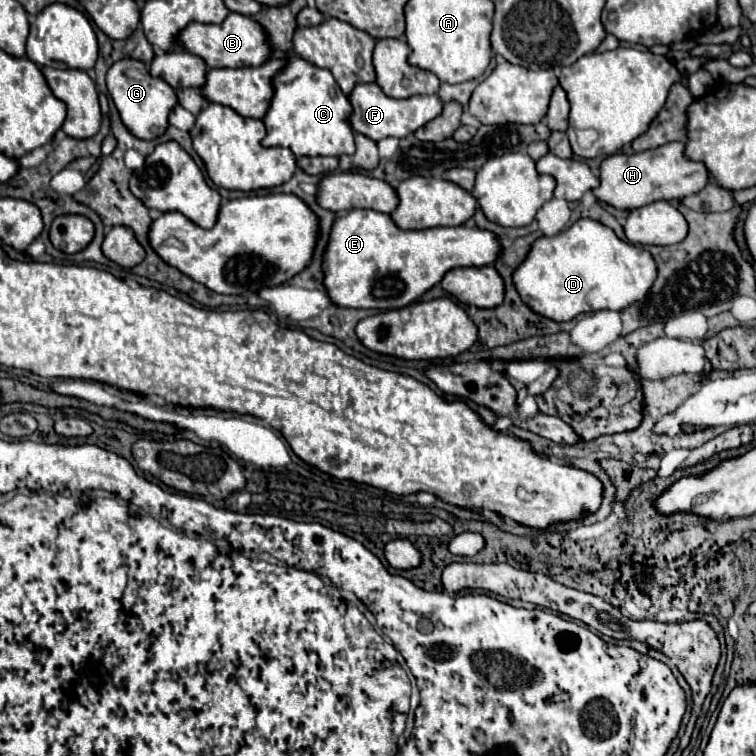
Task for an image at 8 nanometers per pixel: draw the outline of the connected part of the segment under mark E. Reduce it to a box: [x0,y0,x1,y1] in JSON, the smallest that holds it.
[322,209,498,309]

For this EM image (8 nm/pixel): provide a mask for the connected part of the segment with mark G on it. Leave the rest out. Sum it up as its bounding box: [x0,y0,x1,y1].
[106,59,178,139]

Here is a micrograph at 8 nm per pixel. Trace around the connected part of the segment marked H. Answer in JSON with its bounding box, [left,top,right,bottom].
[592,143,708,211]

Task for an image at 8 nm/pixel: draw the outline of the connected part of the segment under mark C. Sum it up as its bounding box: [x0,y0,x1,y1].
[262,53,354,157]

